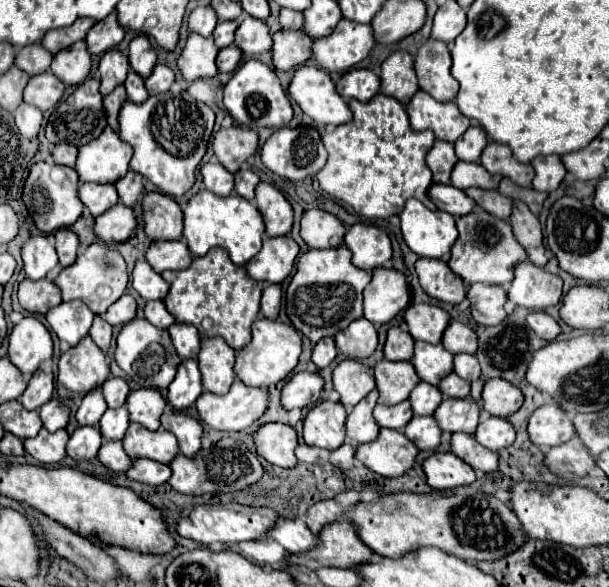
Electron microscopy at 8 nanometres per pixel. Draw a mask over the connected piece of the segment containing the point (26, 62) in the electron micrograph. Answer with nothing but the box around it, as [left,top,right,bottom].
[16,44,52,76]

